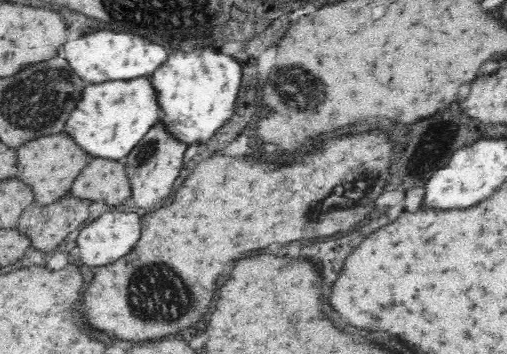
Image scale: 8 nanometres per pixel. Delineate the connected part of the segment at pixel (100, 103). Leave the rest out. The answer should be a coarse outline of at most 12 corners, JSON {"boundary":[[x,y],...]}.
{"boundary":[[147,78],[85,84],[63,132],[123,160],[157,122]]}

